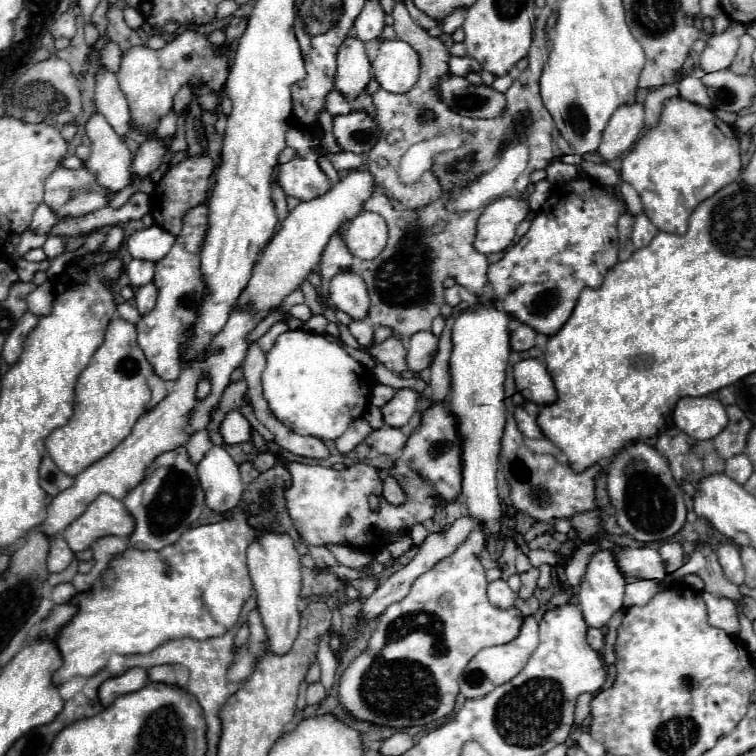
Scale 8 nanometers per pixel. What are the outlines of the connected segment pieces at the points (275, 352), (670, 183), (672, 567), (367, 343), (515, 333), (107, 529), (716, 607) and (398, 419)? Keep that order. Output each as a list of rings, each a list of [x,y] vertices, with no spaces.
[[[296,329],[282,333],[276,345],[268,351],[266,369],[262,373],[262,387],[272,413],[282,423],[286,423],[286,427],[290,427],[298,435],[314,435],[326,441],[338,439],[348,429],[348,425],[366,409],[368,395],[362,389],[360,375],[364,375],[364,367],[358,361],[354,361],[336,341],[328,341],[328,337],[318,333]]]
[[[670,97],[664,101],[658,125],[646,129],[644,137],[622,159],[620,175],[622,181],[628,181],[638,191],[644,213],[660,231],[682,235],[694,207],[736,181],[740,169],[742,161],[734,127],[718,119],[704,105]]]
[[[679,542],[664,543],[659,549],[666,572],[672,573],[684,565],[684,550]]]
[[[352,321],[352,323],[348,325],[348,329],[350,329],[350,333],[356,337],[356,341],[358,341],[362,347],[370,349],[370,347],[374,345],[374,331],[370,329],[370,325],[368,325],[366,321]]]
[[[516,325],[512,329],[512,333],[510,333],[510,345],[512,345],[514,351],[532,349],[534,347],[534,339],[536,339],[536,333],[528,325]]]
[[[102,493],[88,505],[86,513],[66,527],[62,537],[66,539],[68,547],[78,553],[88,549],[100,537],[128,537],[130,531],[134,531],[134,517],[126,511],[124,503],[112,495]]]
[[[702,591],[702,599],[708,605],[708,623],[712,627],[724,629],[728,635],[736,635],[740,631],[738,623],[738,607],[732,599],[716,597],[706,591]]]
[[[398,389],[396,395],[382,407],[384,423],[390,427],[404,427],[416,413],[418,393],[412,389]]]

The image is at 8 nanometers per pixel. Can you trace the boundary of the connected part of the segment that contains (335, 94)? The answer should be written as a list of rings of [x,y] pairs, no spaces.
[[[332,91],[332,93],[328,93],[328,97],[326,97],[326,111],[328,111],[332,117],[336,117],[336,115],[346,115],[346,113],[350,113],[352,109],[350,109],[350,101],[348,101],[340,91]]]

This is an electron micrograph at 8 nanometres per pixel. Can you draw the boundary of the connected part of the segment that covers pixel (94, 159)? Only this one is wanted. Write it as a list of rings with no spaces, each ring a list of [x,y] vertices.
[[[96,113],[86,123],[86,133],[92,141],[92,155],[84,167],[96,177],[100,187],[106,187],[110,199],[130,183],[133,153],[126,141],[114,133],[108,121]]]

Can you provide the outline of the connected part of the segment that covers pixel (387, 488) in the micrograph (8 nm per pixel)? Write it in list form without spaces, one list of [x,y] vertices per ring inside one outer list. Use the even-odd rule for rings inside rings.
[[[382,475],[382,479],[384,479],[384,497],[390,501],[390,503],[394,503],[394,505],[400,505],[400,503],[404,503],[404,491],[400,489],[400,485],[398,485],[398,481],[394,479],[394,477],[390,477],[390,475]]]

